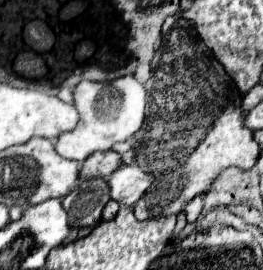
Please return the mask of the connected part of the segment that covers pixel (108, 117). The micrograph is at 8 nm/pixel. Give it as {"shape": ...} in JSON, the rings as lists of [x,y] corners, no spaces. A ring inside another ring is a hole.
{"shape":[[[134,76],[116,78],[112,82],[92,82],[82,80],[74,90],[74,104],[80,112],[80,122],[74,130],[64,132],[56,140],[56,150],[64,158],[84,162],[90,154],[98,150],[110,150],[116,142],[132,138],[144,124],[148,88]]]}

